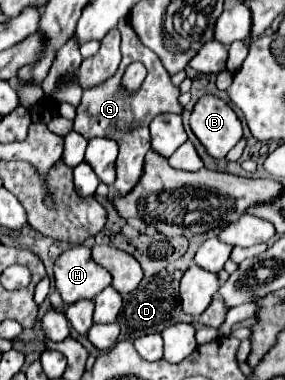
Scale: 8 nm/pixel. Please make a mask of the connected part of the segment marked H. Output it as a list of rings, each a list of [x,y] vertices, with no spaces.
[[[77,245],[55,261],[55,287],[67,305],[79,299],[93,299],[109,283],[109,273],[91,259],[89,247]]]

